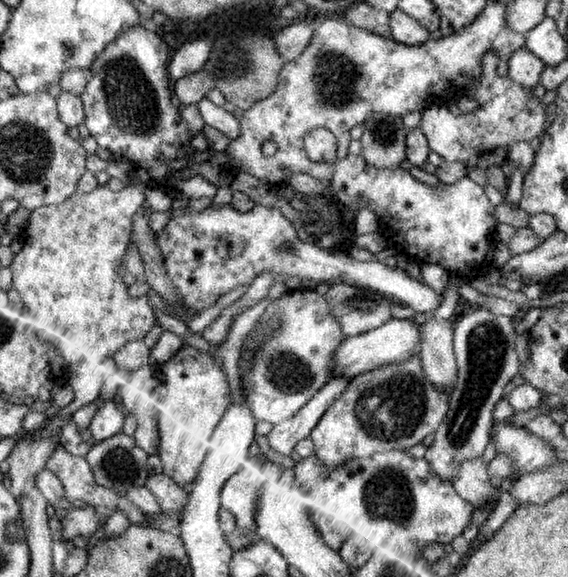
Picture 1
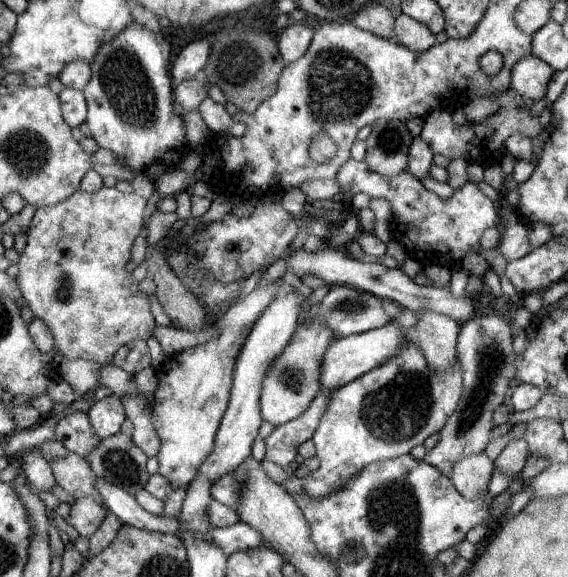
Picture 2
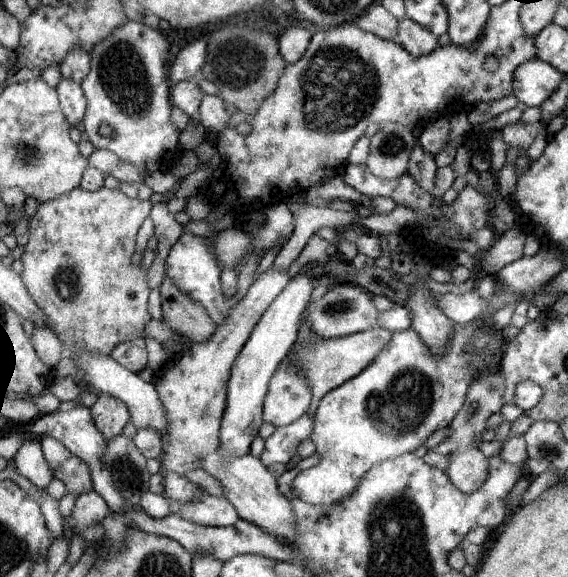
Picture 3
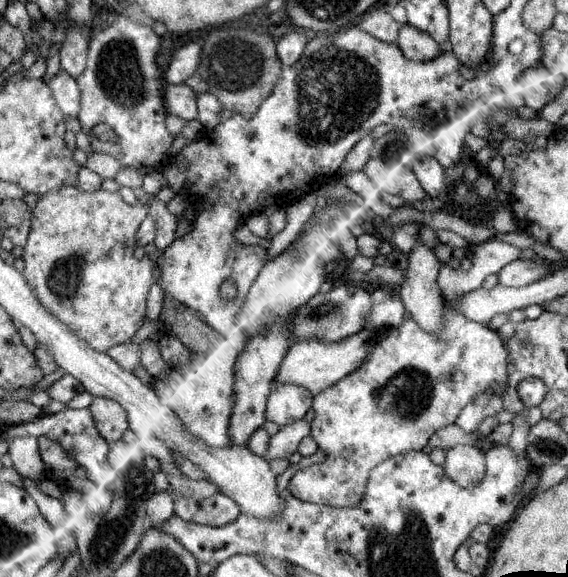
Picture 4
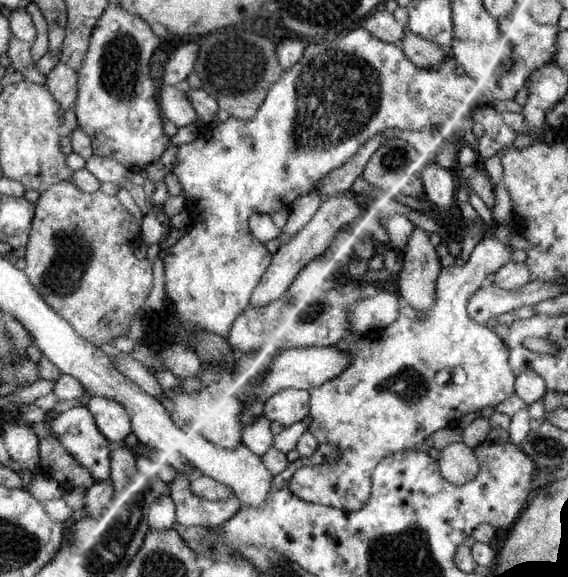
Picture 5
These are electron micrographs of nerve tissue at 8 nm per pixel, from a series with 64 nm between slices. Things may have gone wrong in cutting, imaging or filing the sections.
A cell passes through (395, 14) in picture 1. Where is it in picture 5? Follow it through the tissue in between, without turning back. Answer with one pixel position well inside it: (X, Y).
(424, 54)

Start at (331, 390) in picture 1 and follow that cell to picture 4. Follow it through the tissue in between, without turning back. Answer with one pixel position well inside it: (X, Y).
(282, 445)

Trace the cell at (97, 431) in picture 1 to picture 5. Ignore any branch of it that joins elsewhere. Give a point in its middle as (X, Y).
(114, 421)

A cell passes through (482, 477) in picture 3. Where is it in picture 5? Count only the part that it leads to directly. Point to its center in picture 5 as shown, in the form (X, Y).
(458, 463)

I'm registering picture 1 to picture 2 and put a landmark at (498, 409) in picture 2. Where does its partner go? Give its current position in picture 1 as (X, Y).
(495, 407)

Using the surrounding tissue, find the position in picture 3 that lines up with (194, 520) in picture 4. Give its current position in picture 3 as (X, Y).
(192, 522)

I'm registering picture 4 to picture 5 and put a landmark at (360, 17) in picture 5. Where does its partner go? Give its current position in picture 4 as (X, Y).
(360, 16)

